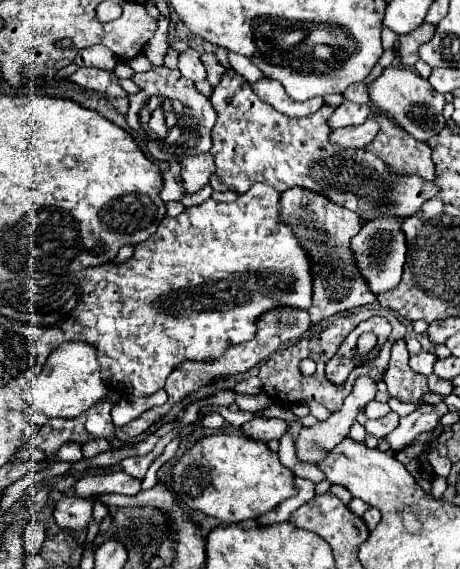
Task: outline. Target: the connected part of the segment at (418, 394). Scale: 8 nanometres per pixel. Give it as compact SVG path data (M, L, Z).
M399 339L393 343L389 367L383 375L383 381L387 383L391 397L403 403L425 405L423 395L429 393L427 377L409 367L409 353L407 353L405 339Z

